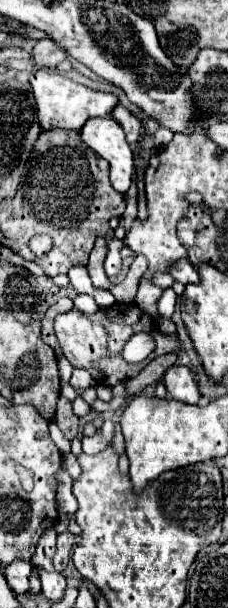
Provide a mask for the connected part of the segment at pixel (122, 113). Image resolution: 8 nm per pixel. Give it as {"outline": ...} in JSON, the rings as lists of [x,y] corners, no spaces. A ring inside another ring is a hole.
{"outline":[[[117,105],[113,111],[111,111],[111,117],[125,129],[125,135],[127,135],[127,141],[133,145],[139,141],[141,137],[141,121],[133,115],[129,115],[129,111],[125,111],[121,105]]]}

